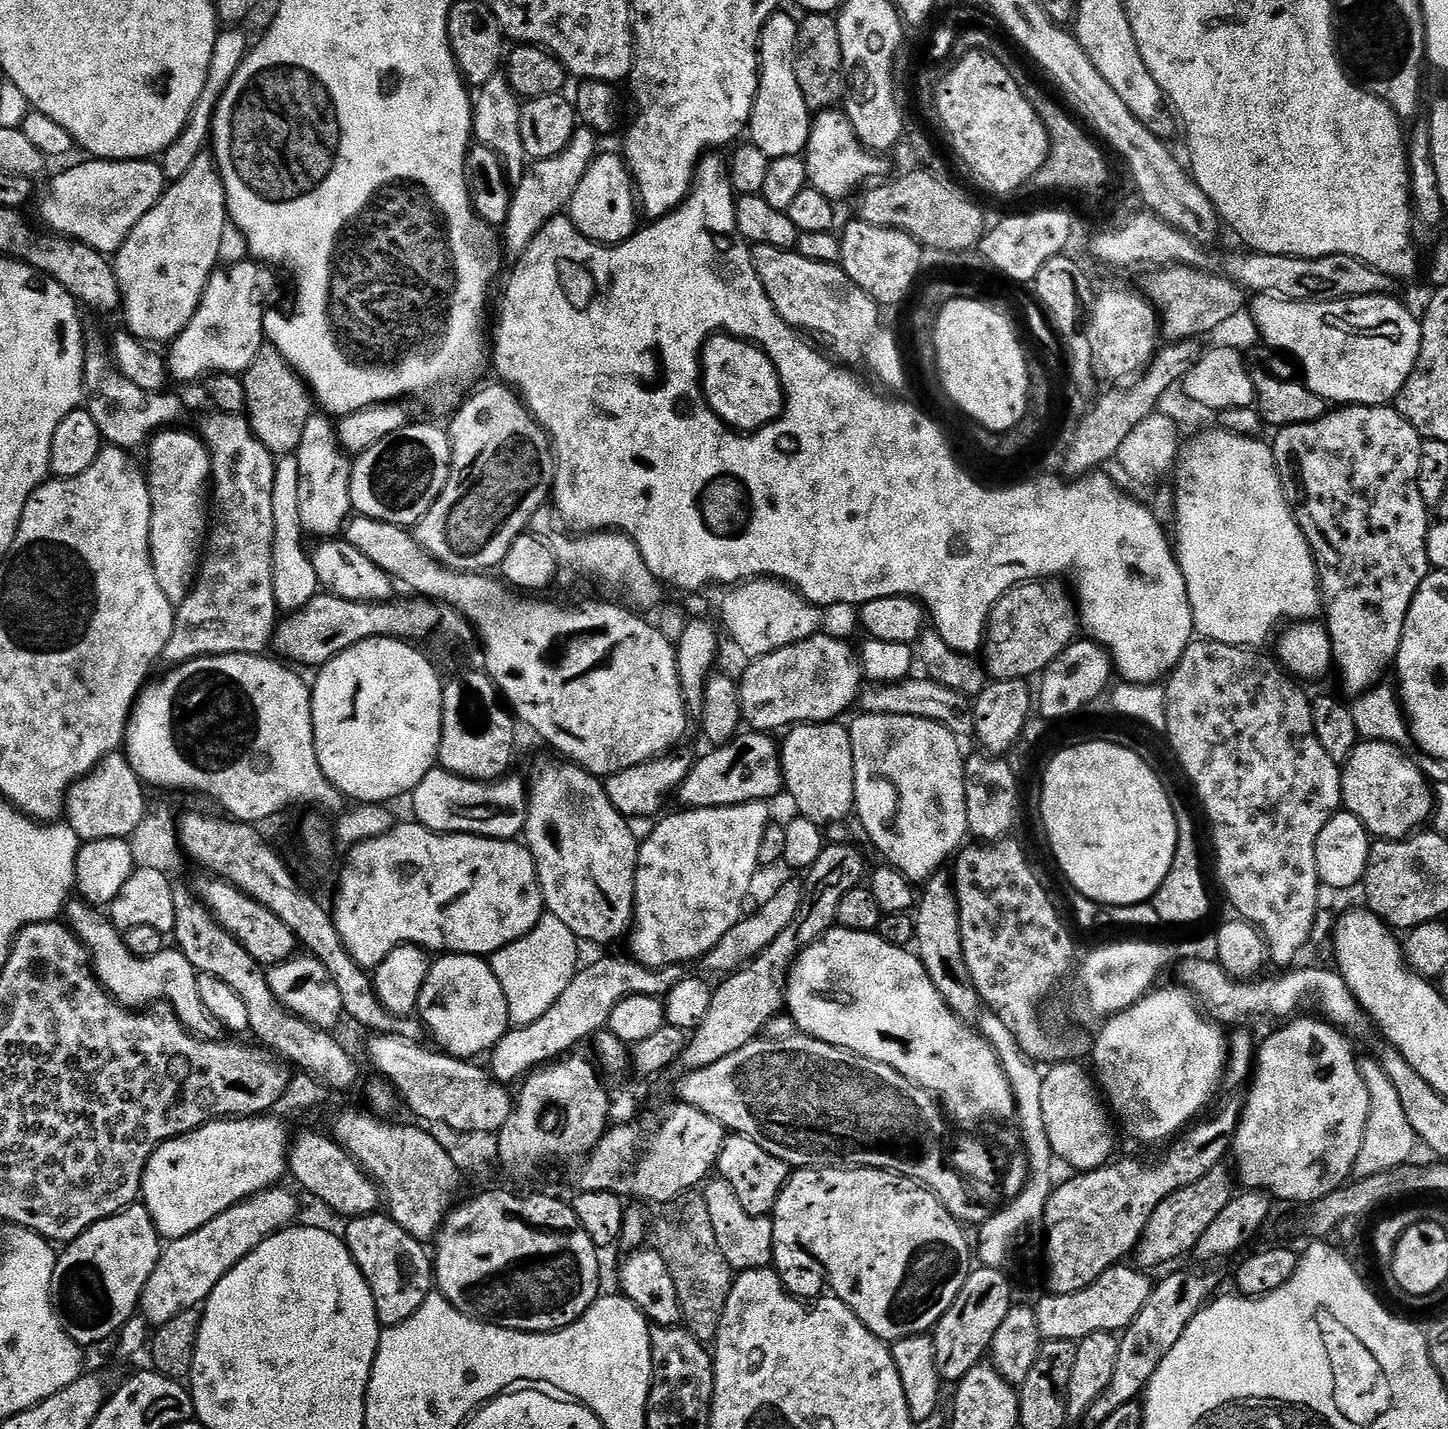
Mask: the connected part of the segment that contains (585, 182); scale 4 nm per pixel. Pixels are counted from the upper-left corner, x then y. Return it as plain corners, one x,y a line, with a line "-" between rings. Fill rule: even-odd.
597,155
596,161
586,170
570,205
573,226
588,240
605,246
631,241
638,231
638,193
632,183
628,166
619,155

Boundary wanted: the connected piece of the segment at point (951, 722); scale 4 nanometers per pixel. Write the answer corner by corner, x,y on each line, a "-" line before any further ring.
909,678
899,680
896,684
886,684
873,687
873,692
865,691
861,695
858,704
865,713
874,715
898,714
899,716
913,716
914,718
926,718
946,726
958,738
971,737
974,732
974,708
969,697
958,694
956,690
950,690
950,686
942,686
937,680
923,678
916,680

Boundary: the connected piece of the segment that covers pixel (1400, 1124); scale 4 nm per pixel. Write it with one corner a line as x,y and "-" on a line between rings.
1361,1059
1359,1065
1366,1090
1370,1090
1370,1114
1354,1172
1359,1178
1370,1178
1383,1172
1393,1172
1395,1168
1403,1168
1413,1159
1412,1151
1418,1148
1418,1141
1410,1122
1406,1122
1406,1110
1402,1110
1402,1102
1398,1102
1398,1094
1390,1078
1386,1078
1379,1059

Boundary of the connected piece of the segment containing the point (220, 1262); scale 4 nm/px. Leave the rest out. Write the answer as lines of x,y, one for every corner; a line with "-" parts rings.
277,1186
218,1214
218,1218
206,1222
194,1234
171,1241
161,1251
158,1266
140,1295
139,1315
149,1325
159,1326
170,1322
170,1318
178,1318
178,1314
199,1309
235,1264
245,1260
266,1238
295,1225
299,1212
295,1194

